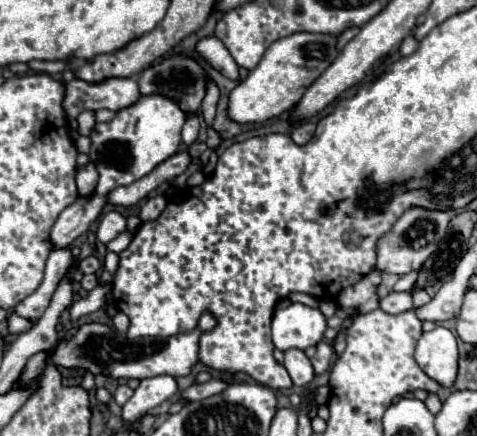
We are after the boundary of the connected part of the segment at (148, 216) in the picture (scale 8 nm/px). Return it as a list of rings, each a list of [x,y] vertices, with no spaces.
[[[155,195],[155,197],[149,197],[145,201],[145,205],[141,207],[141,221],[153,221],[155,217],[159,217],[159,213],[165,209],[167,205],[167,199],[163,195]]]

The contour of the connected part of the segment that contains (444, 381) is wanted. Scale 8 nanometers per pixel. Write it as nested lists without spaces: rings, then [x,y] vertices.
[[[441,325],[429,333],[423,333],[415,349],[415,359],[419,367],[443,387],[451,387],[455,383],[458,358],[455,335]]]

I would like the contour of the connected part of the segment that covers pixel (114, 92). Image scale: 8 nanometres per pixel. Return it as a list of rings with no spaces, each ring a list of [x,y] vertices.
[[[111,77],[101,83],[87,83],[83,79],[73,79],[65,85],[63,107],[67,117],[75,119],[81,111],[111,109],[119,111],[133,105],[139,99],[139,89],[135,77]]]

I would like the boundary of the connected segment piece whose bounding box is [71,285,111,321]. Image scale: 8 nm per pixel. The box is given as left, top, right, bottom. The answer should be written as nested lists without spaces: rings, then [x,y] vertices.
[[[97,285],[93,291],[89,291],[89,295],[85,299],[79,299],[71,305],[71,319],[77,321],[81,315],[93,313],[97,309],[101,309],[105,305],[105,295],[109,293],[109,285]]]

